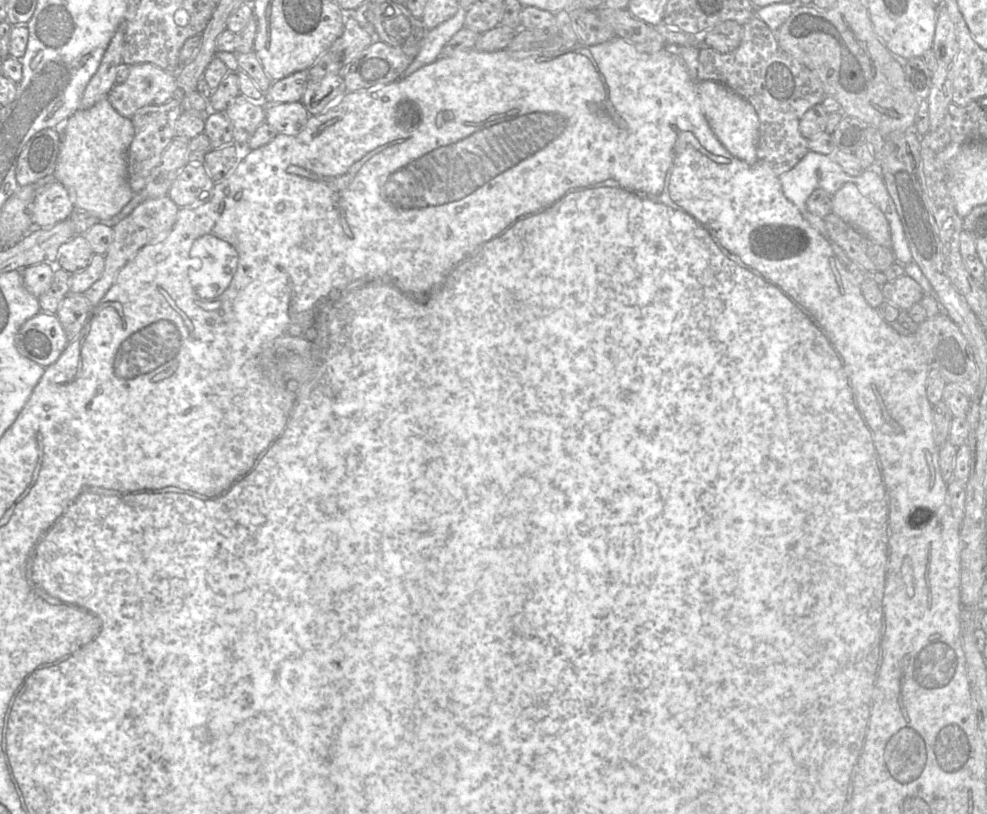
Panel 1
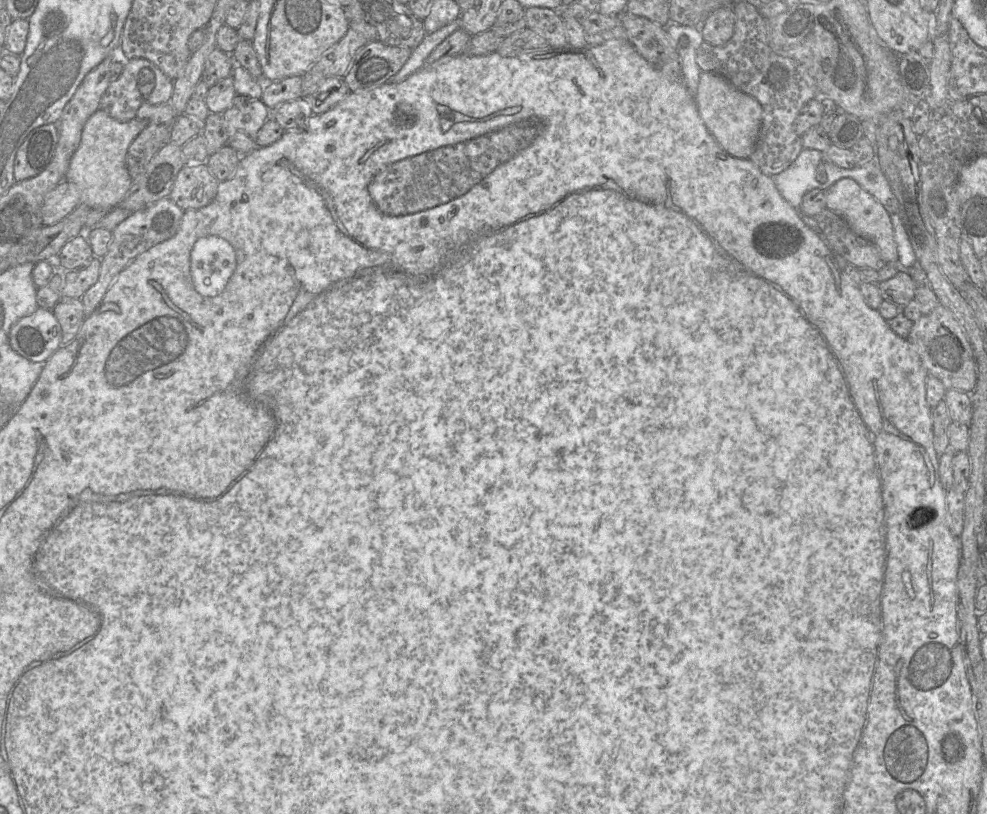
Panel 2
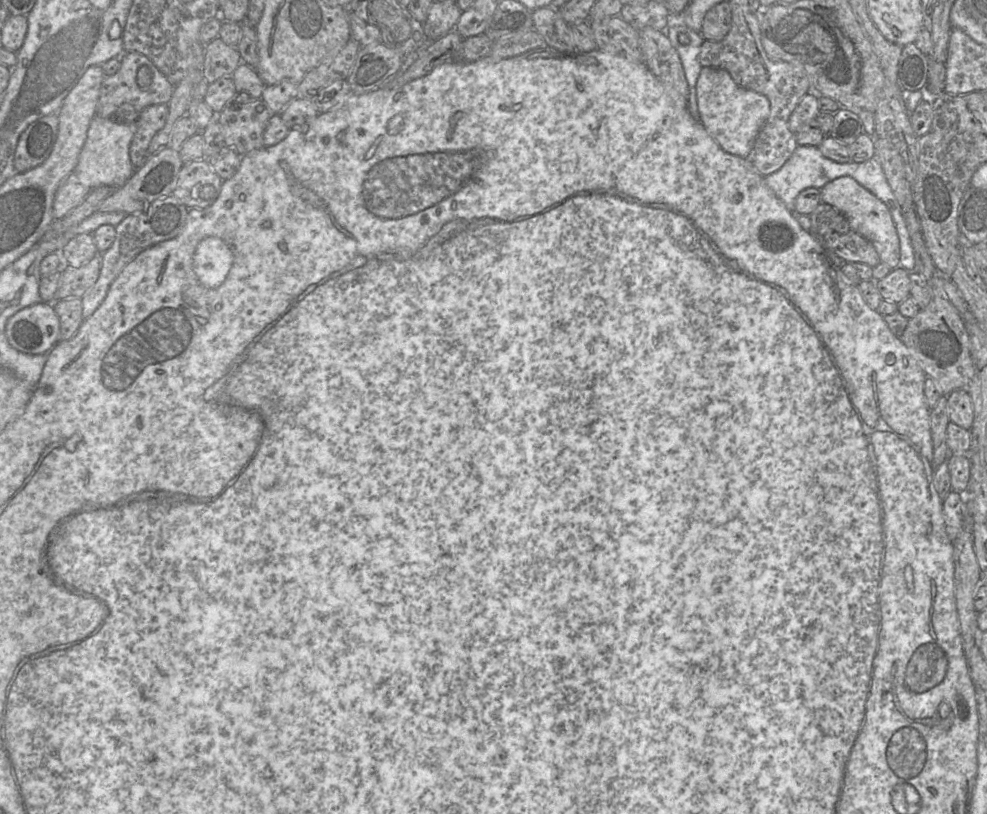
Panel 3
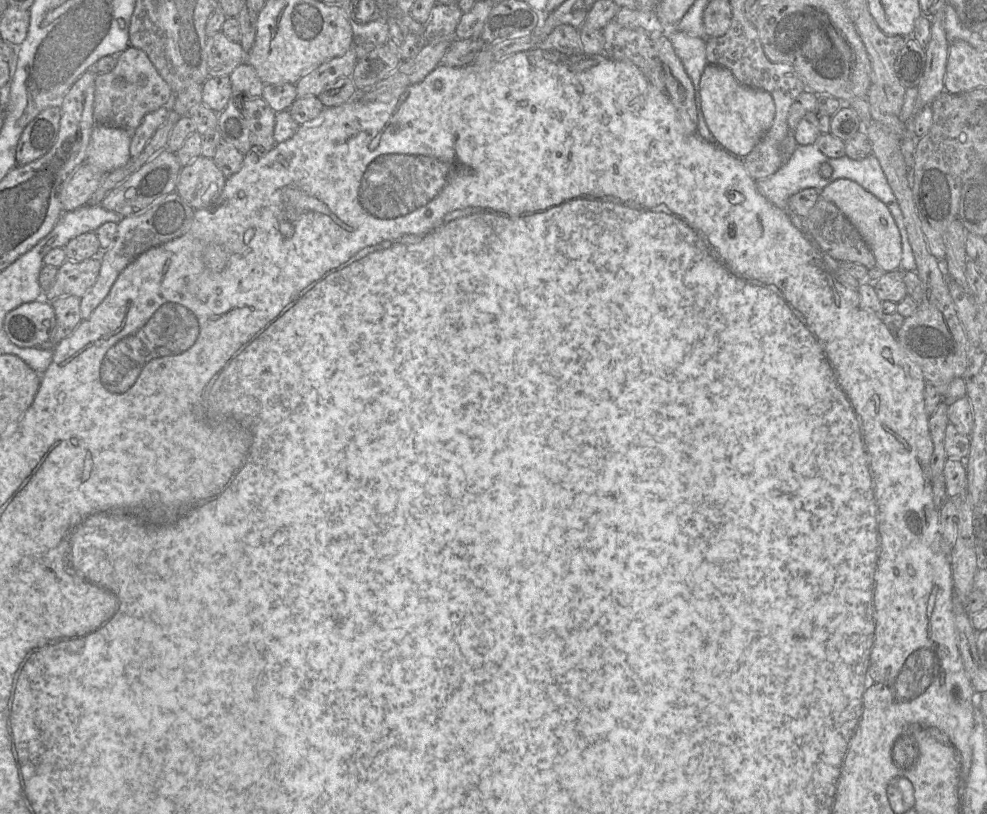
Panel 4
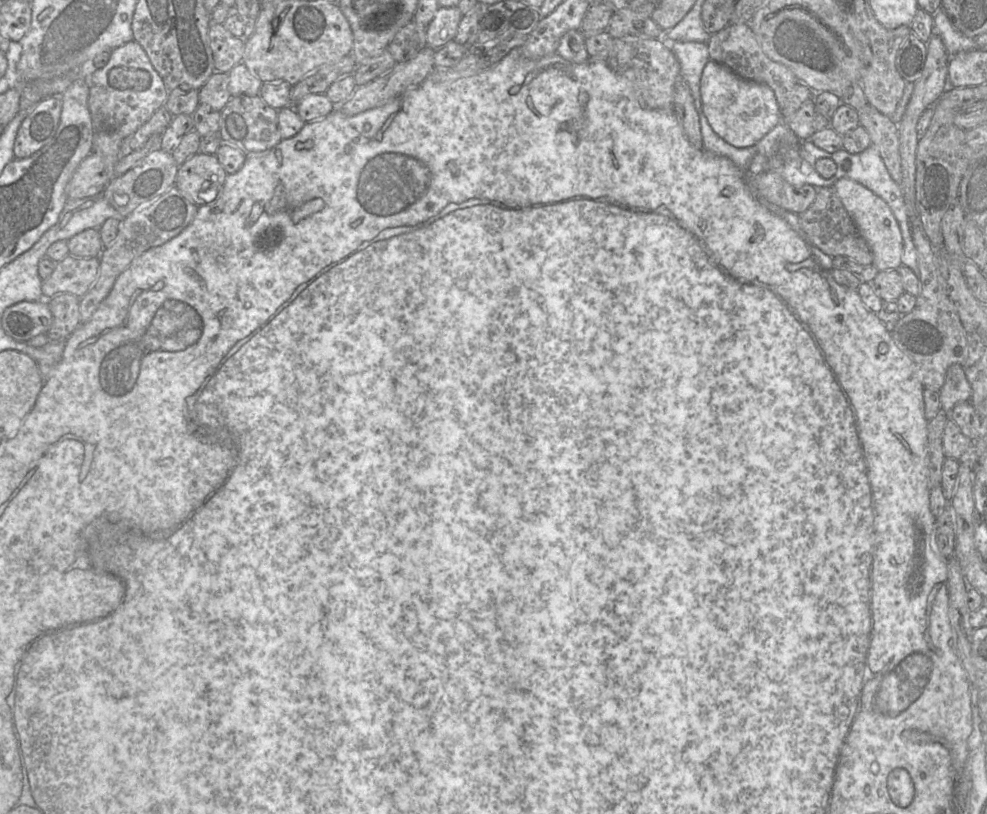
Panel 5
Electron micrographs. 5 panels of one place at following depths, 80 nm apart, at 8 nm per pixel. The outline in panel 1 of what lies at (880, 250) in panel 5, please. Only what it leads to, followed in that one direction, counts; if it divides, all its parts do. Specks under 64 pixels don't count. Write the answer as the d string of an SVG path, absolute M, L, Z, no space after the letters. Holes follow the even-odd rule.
M847 182L833 194L831 211L877 244L892 247L889 223L885 215L878 206L860 193L855 184Z

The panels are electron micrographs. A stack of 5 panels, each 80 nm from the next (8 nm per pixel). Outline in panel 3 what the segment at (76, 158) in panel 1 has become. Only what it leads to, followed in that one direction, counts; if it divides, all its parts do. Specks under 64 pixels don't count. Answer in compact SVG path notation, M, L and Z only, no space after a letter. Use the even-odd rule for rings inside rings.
M96 115L90 122L85 143L73 171L79 182L91 189L100 186L115 189L122 187L135 170L130 160L129 148L136 130L136 122L119 124Z

